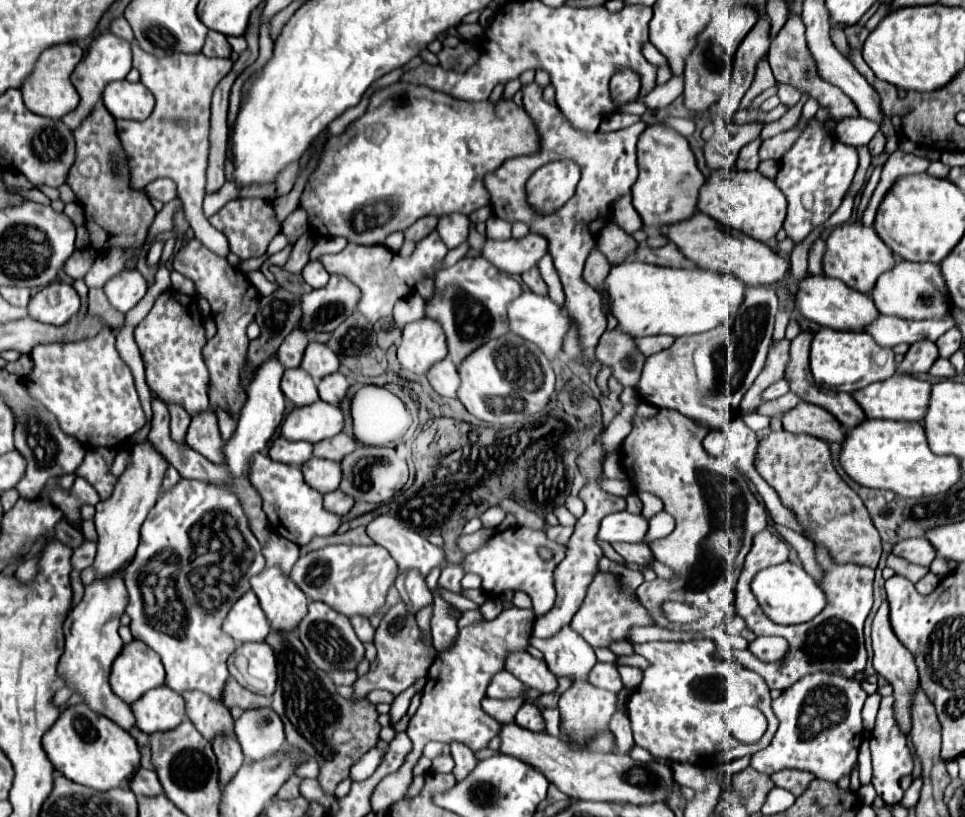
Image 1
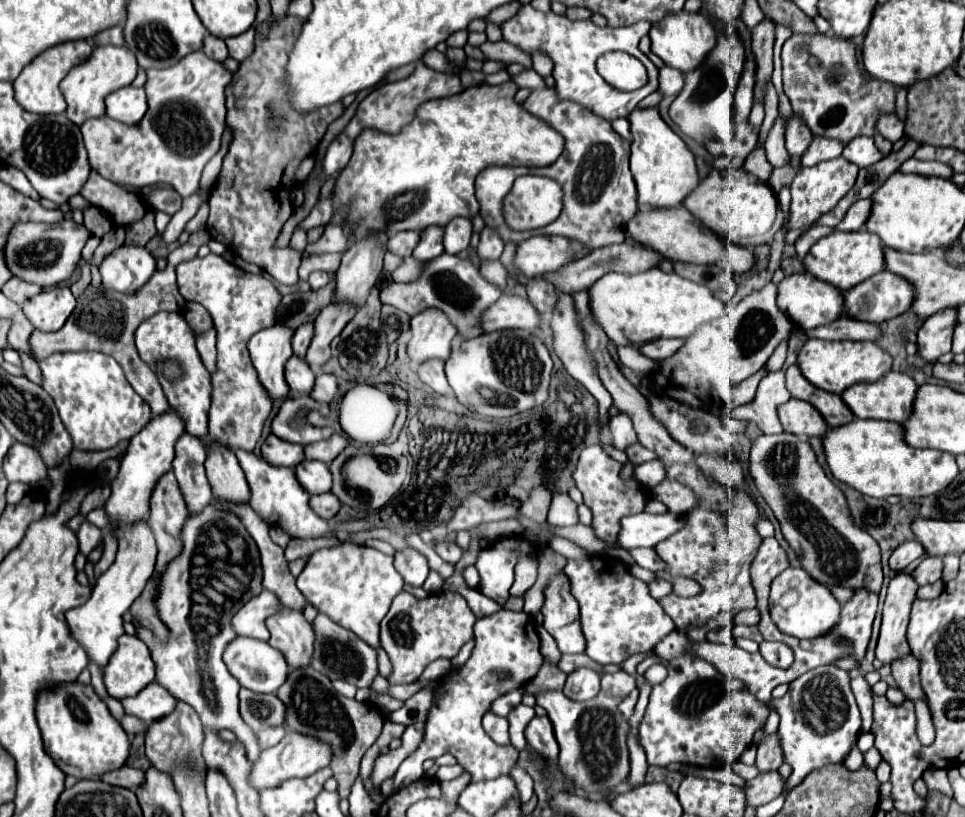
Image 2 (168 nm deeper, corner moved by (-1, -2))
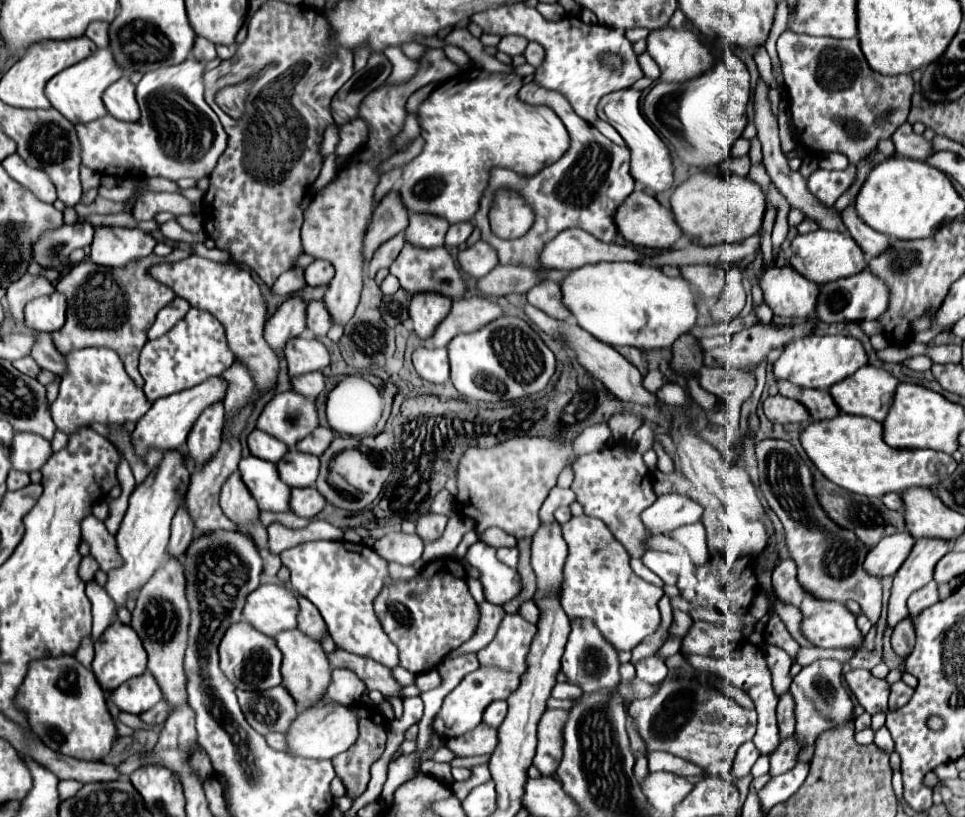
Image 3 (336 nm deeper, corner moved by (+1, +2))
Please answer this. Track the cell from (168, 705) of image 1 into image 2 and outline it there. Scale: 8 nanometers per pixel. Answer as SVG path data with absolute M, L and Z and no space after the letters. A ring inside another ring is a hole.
M157 681L141 689L135 697L125 697L121 703L127 715L135 715L145 723L153 723L175 709L175 697Z

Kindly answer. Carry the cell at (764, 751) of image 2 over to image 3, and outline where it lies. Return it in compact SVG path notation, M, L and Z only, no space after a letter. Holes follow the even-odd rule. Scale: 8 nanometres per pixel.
M785 693L785 697L779 699L777 705L777 725L779 725L779 739L785 741L793 735L795 729L795 721L793 721L793 699L789 697L789 693Z

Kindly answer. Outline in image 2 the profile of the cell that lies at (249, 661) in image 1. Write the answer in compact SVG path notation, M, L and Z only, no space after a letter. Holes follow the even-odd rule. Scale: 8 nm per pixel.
M235 637L231 641L231 645L227 645L227 649L223 653L223 661L225 661L229 673L239 681L239 685L245 689L251 689L255 693L275 693L283 685L283 681L287 679L287 673L289 673L289 665L287 665L283 653L273 649L269 643L251 639L251 637L249 639Z

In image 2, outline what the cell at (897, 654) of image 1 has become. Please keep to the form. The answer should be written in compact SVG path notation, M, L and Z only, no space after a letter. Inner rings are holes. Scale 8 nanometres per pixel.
M899 573L889 583L877 643L877 659L881 659L883 663L891 663L895 657L903 657L909 653L907 625L911 605L917 599L917 589L919 585L909 573Z

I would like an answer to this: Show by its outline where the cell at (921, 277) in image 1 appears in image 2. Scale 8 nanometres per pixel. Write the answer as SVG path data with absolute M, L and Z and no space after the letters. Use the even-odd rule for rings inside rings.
M889 271L875 273L875 277L859 283L859 285L855 285L855 289L847 289L847 293L843 293L845 315L853 317L857 321L871 321L871 323L883 323L883 321L903 315L905 311L909 311L913 299L915 299L913 285L909 281L905 281L903 277L889 273Z

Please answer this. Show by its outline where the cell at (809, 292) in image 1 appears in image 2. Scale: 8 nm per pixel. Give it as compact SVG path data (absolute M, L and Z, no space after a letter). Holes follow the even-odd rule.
M809 273L785 275L785 279L781 283L777 283L777 291L779 291L779 297L777 297L779 309L783 309L783 313L787 313L787 317L791 317L791 321L795 321L803 329L815 329L819 325L833 323L835 319L843 317L843 313L845 313L841 291L815 279Z

